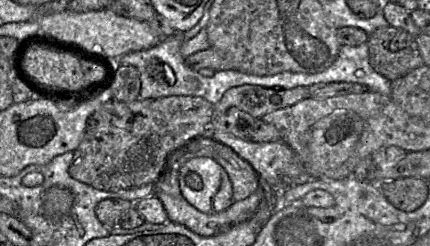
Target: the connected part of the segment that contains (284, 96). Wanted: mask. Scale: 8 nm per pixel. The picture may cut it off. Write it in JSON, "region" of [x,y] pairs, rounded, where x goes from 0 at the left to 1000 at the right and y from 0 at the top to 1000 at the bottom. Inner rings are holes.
{"region":[[[570,341],[530,362],[495,443],[500,467],[514,467],[533,439],[551,435],[591,480],[607,484],[621,459],[714,398],[721,398],[719,350],[656,362]]]}

